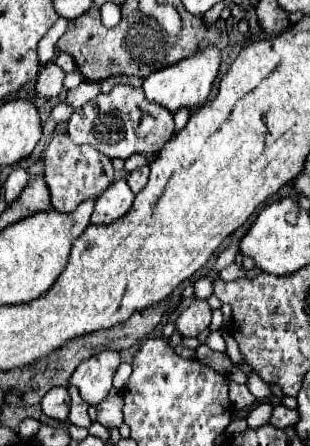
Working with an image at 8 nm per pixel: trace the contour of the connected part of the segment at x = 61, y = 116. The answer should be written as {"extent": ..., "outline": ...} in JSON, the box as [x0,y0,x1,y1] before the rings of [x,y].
{"extent":[50,103,72,123],"outline":[[[58,103],[58,105],[52,109],[50,119],[54,119],[56,123],[66,123],[66,121],[70,119],[70,115],[72,115],[72,109],[70,109],[66,103]]]}

